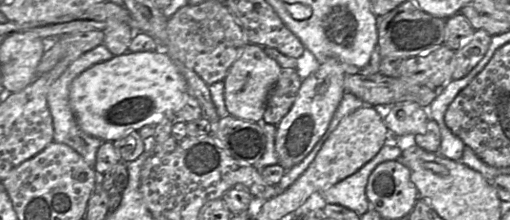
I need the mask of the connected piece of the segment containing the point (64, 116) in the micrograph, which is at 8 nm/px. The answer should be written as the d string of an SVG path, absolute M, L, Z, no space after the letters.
M100 44L92 50L83 53L75 61L72 61L66 70L51 84L47 94L47 104L53 123L53 142L62 143L71 147L92 168L95 165L97 150L103 141L99 138L86 134L79 127L70 105L70 85L72 81L83 71L97 63L107 61L113 56L114 55L103 44Z

